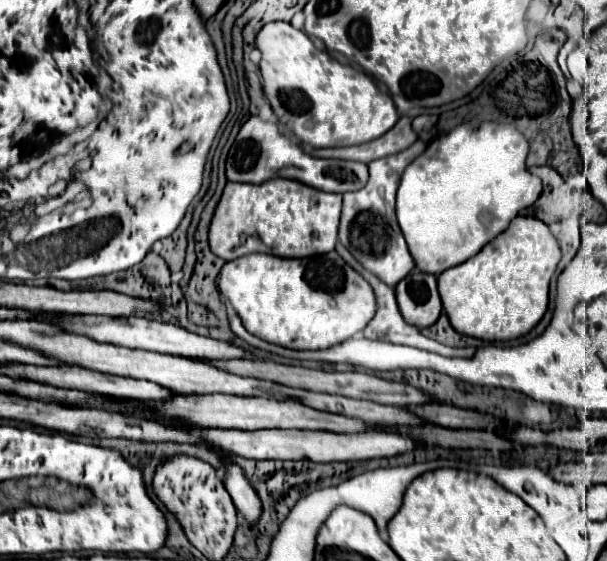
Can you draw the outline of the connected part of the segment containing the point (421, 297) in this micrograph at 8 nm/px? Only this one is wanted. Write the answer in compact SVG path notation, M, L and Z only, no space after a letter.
M413 270L413 274L395 286L395 294L401 316L417 328L433 326L443 310L437 292L437 278L433 274Z

